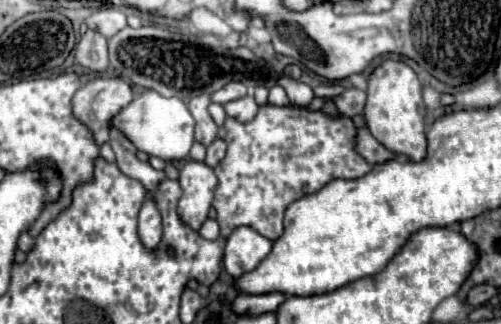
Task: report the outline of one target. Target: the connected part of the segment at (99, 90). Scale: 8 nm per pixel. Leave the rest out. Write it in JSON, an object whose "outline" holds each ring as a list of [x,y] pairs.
{"outline":[[[95,78],[81,86],[73,100],[73,116],[89,128],[97,146],[109,140],[109,124],[117,112],[133,100],[133,92],[121,78]]]}

